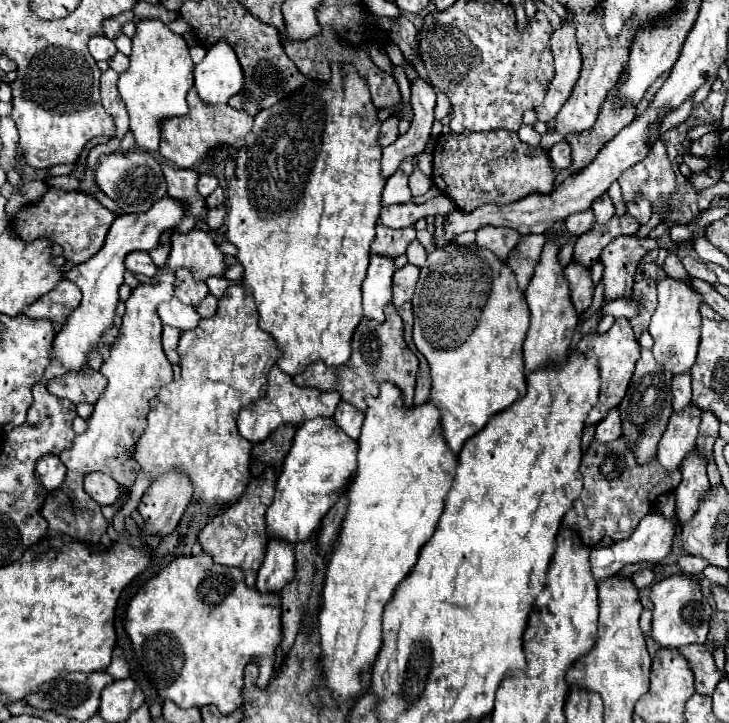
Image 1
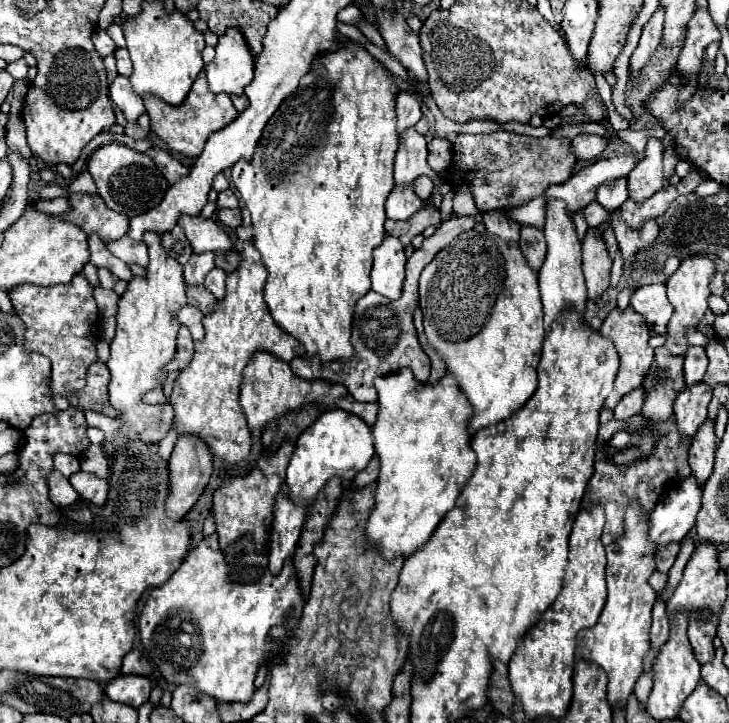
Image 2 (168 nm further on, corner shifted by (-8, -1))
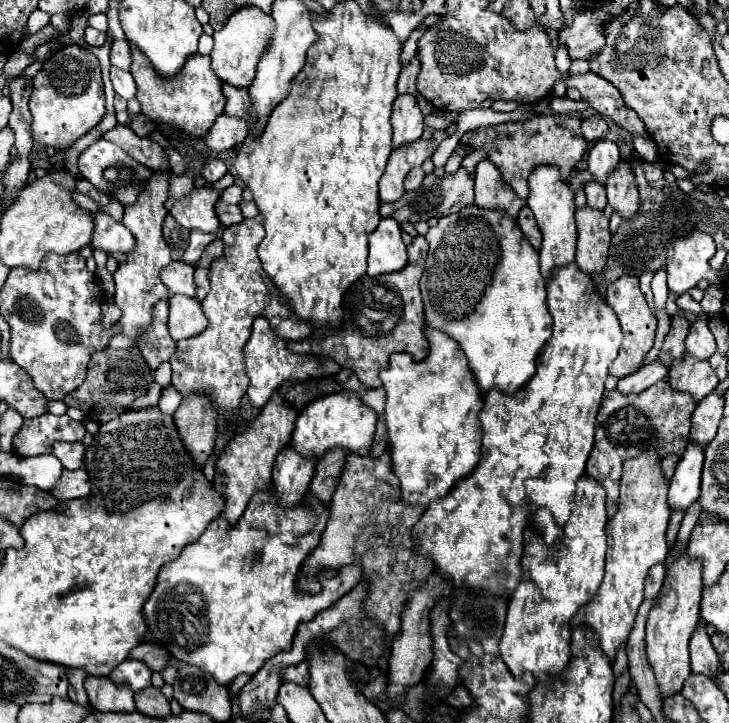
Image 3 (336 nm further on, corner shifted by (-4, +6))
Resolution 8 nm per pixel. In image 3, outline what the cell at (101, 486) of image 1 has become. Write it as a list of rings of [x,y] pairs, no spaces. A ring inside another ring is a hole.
[[[84,468],[80,470],[64,470],[58,486],[52,490],[52,494],[64,502],[74,498],[86,498],[90,494],[90,480]]]

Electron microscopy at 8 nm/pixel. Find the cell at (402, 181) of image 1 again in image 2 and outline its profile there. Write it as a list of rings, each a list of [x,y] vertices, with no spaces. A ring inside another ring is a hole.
[[[414,127],[400,133],[400,145],[394,159],[394,181],[396,185],[404,185],[404,183],[412,183],[420,175],[430,177],[434,183],[434,189],[427,204],[434,206],[434,193],[444,183],[444,179],[442,182],[440,174],[430,169],[426,157],[428,157],[428,151],[426,151],[424,135],[420,135]]]

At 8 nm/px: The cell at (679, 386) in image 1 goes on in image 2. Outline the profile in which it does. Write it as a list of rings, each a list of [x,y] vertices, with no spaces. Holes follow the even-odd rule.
[[[688,347],[684,355],[684,375],[686,375],[686,385],[694,385],[702,381],[704,373],[708,367],[708,355],[704,347]]]

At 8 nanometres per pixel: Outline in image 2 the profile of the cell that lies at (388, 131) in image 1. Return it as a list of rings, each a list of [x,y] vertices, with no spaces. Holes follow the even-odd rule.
[[[400,91],[396,99],[396,111],[398,111],[398,133],[402,133],[408,127],[414,127],[422,117],[422,103],[416,93],[412,91]]]

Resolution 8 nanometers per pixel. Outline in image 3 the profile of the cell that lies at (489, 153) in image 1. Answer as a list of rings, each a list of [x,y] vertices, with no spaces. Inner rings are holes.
[[[538,114],[532,120],[526,122],[506,122],[498,126],[488,126],[488,128],[478,128],[472,132],[468,140],[470,148],[482,148],[492,164],[500,170],[504,176],[504,182],[516,190],[518,198],[526,200],[528,198],[528,176],[530,172],[540,166],[556,166],[560,170],[562,180],[566,180],[576,166],[576,162],[582,160],[588,144],[580,134],[580,118],[578,116],[568,116],[568,114]]]

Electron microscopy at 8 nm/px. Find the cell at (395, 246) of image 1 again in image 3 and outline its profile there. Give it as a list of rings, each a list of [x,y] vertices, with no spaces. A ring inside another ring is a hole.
[[[458,170],[454,176],[434,176],[434,174],[428,174],[424,178],[424,184],[420,190],[416,192],[406,192],[398,202],[392,202],[392,204],[382,204],[380,206],[380,216],[382,218],[394,218],[398,224],[402,222],[420,222],[420,220],[430,220],[436,212],[438,212],[438,218],[442,216],[448,216],[448,214],[454,214],[454,212],[460,212],[462,208],[474,204],[474,180],[468,176],[466,170]]]

